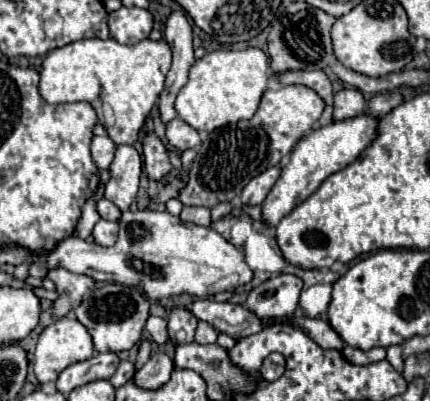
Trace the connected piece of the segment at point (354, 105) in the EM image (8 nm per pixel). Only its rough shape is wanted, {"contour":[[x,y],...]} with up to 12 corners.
{"contour":[[357,88],[335,94],[333,118],[353,118],[365,112],[363,94]]}

